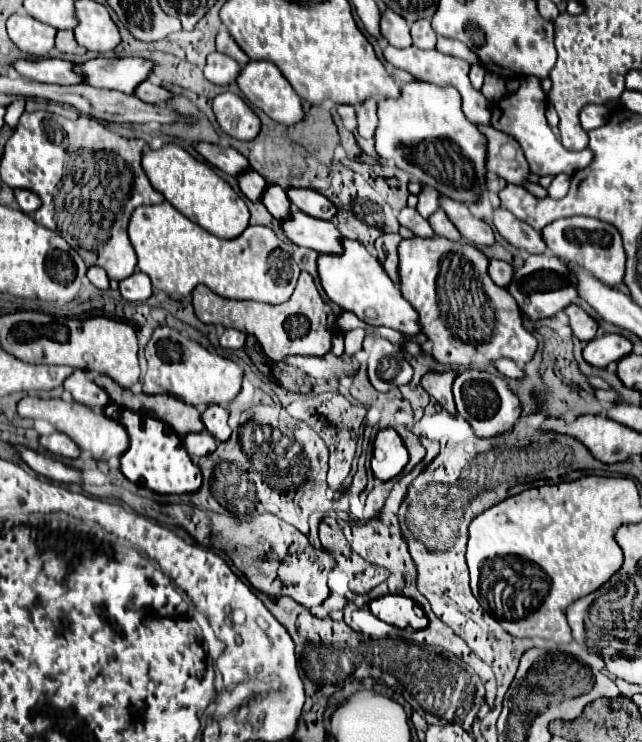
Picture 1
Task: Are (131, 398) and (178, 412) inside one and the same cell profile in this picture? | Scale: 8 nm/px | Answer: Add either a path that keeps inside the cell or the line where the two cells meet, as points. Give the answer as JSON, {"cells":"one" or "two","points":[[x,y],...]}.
{"cells":"one","points":[[155,403]]}

